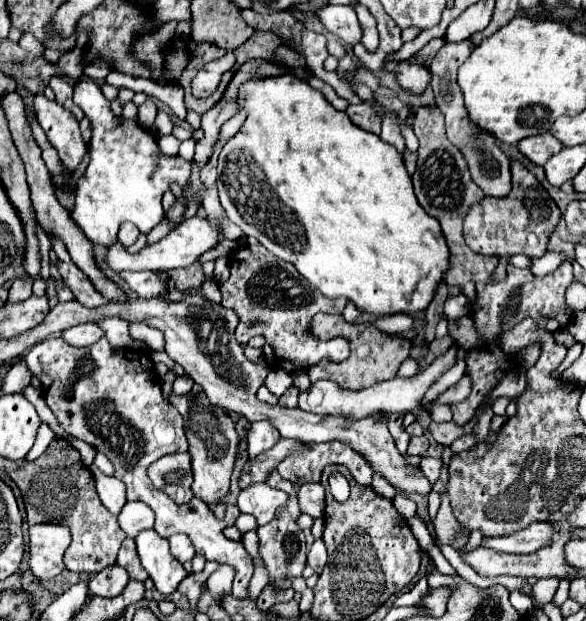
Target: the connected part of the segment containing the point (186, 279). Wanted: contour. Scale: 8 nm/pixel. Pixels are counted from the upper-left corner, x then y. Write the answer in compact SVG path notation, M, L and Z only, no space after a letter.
M193 263L193 265L189 265L189 267L181 269L181 271L171 271L169 275L171 275L171 279L175 279L175 287L179 291L185 291L189 287L197 289L205 281L205 275L201 273L201 265L199 263Z

